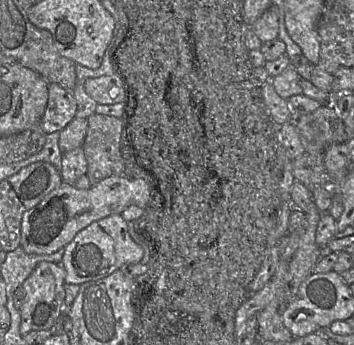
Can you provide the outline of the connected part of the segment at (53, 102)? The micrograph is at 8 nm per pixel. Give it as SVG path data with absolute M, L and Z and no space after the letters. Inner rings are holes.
M56 83L48 84L48 101L41 119L47 133L60 132L76 118L77 102L73 90Z

